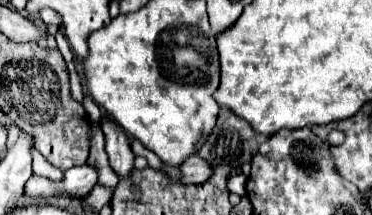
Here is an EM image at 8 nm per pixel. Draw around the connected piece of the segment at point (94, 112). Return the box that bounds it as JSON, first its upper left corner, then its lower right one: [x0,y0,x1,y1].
[82,96,101,124]

